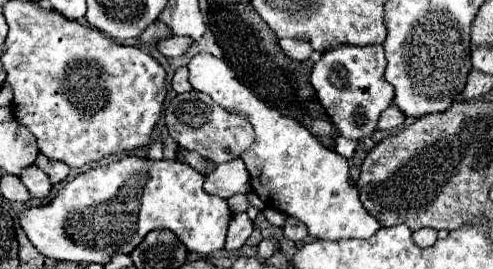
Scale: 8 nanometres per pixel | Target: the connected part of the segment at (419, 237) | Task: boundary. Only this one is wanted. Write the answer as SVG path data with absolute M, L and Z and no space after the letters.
M419 228L413 232L413 242L421 248L433 246L435 240L437 240L437 230L433 230L433 228Z

